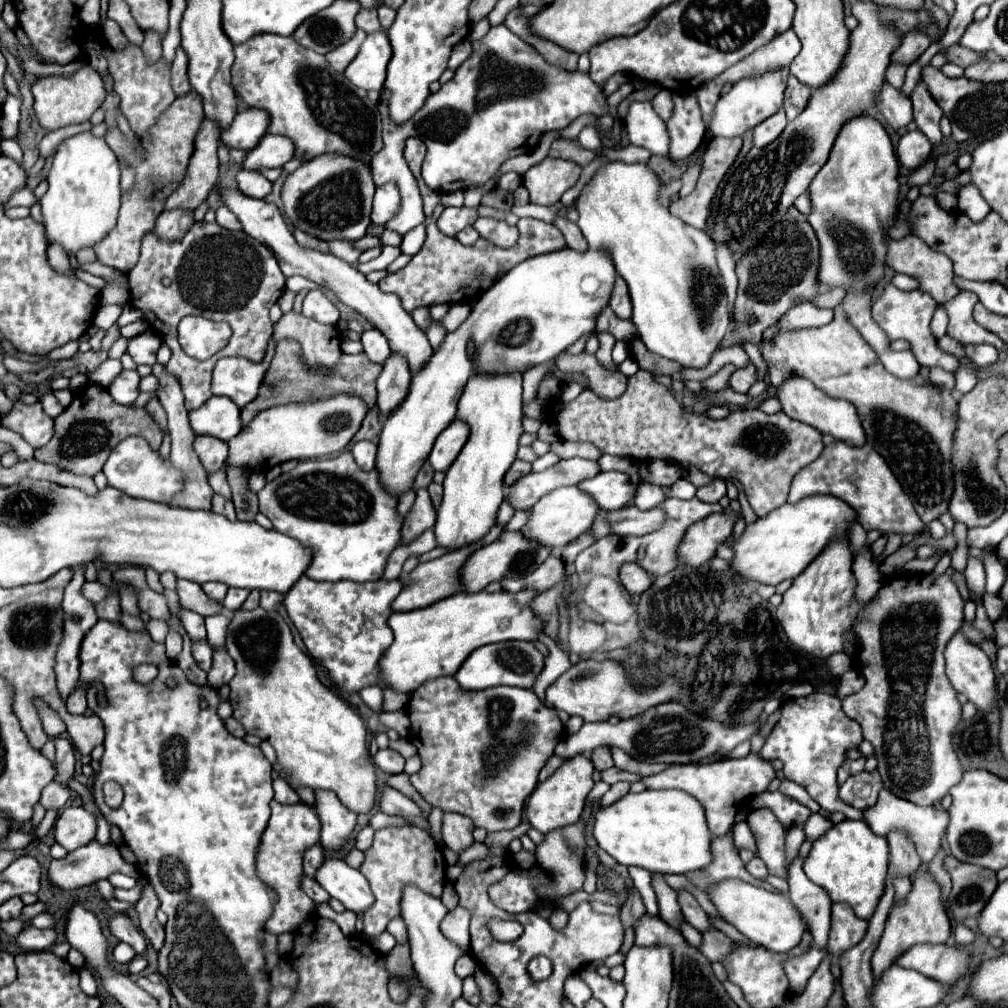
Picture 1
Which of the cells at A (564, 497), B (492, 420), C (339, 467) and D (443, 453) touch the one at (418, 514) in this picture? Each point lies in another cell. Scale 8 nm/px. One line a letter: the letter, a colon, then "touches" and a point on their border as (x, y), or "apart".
A: apart
B: touches (435, 520)
C: touches (400, 531)
D: apart

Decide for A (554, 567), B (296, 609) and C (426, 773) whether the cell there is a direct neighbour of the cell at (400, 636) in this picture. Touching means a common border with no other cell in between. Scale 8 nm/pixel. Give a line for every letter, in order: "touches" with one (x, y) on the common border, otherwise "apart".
A: touches (520, 591)
B: touches (387, 648)
C: touches (431, 679)

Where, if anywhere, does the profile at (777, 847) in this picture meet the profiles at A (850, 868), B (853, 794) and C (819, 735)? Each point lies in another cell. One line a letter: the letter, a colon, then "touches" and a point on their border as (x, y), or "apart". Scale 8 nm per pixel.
A: apart
B: apart
C: apart

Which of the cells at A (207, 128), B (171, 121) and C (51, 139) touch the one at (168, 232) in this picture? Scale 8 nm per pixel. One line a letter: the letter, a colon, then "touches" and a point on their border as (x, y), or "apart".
A: touches (178, 208)
B: touches (157, 218)
C: apart

